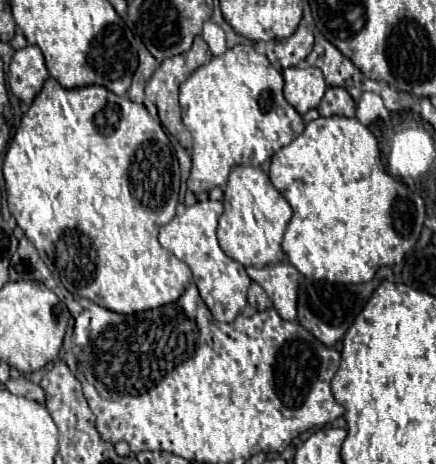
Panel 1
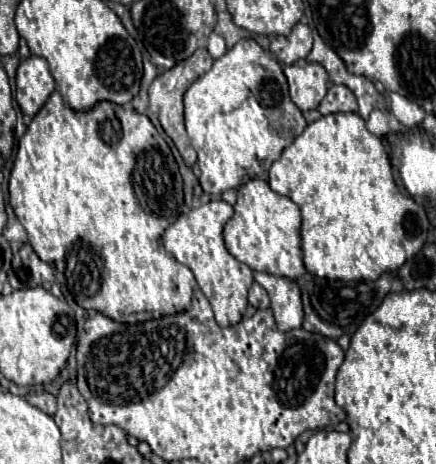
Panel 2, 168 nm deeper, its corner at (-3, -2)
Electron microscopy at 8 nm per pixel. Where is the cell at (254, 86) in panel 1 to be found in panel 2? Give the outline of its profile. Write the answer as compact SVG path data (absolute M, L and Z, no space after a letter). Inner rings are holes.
M243 39L201 75L184 95L187 135L199 159L199 183L205 193L219 195L251 177L261 177L307 127L301 111L289 99L281 65L257 41Z

